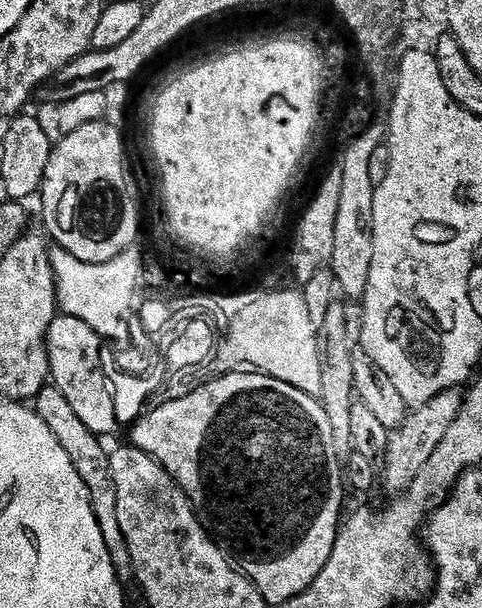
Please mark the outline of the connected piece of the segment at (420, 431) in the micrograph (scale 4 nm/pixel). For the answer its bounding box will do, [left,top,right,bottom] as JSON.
[382,389,463,496]

